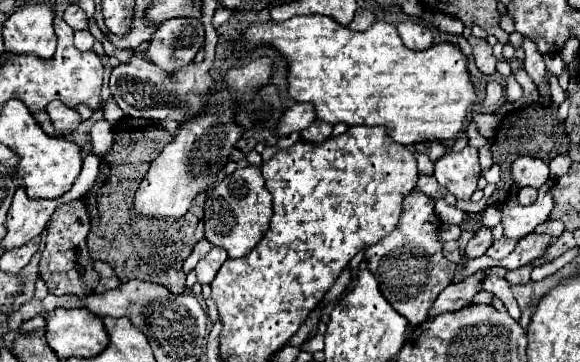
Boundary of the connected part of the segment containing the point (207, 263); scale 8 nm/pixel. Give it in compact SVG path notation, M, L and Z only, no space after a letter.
M214 246L214 248L198 262L198 266L194 268L194 272L196 272L196 276L198 276L198 282L200 282L200 284L210 284L210 282L214 280L216 272L220 270L220 266L222 266L226 260L228 260L226 250L222 250L220 246Z

